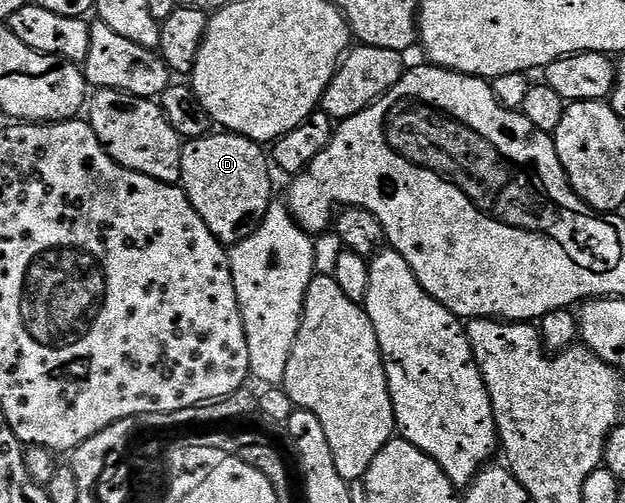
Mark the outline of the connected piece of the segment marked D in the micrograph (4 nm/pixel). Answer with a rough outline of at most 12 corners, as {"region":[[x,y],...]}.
{"region":[[214,130],[182,145],[180,186],[224,246],[275,199],[267,149]]}

